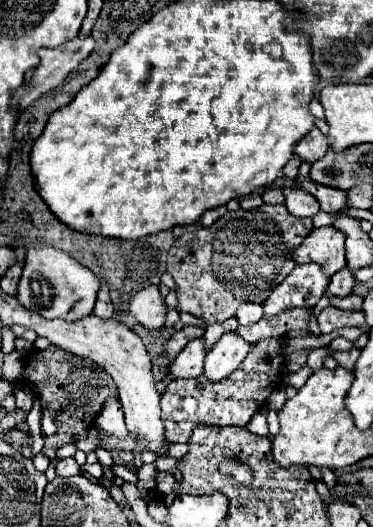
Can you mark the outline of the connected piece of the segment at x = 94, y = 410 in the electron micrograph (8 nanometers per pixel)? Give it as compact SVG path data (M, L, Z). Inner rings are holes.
M51 345L47 349L35 350L25 360L25 383L39 393L43 403L41 429L45 447L43 453L53 459L55 451L77 437L83 437L93 425L95 417L103 409L109 397L117 397L117 387L109 373L93 367L87 359L81 359L71 352Z

